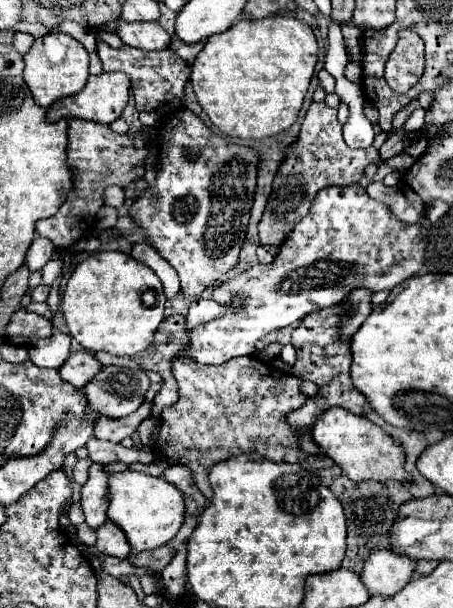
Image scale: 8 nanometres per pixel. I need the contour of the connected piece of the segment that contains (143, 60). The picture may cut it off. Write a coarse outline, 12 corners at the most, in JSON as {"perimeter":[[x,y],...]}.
{"perimeter":[[99,41],[105,71],[125,71],[139,111],[185,107],[191,67],[171,47]]}

